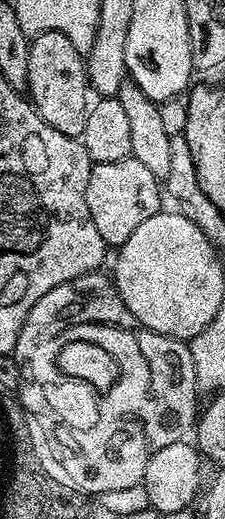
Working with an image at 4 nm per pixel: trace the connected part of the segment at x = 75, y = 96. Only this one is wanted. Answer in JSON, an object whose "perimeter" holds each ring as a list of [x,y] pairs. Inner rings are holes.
{"perimeter":[[[46,31],[31,39],[29,57],[29,98],[36,111],[53,129],[66,135],[82,136],[89,110],[89,84],[84,56],[73,49],[65,33]]]}

